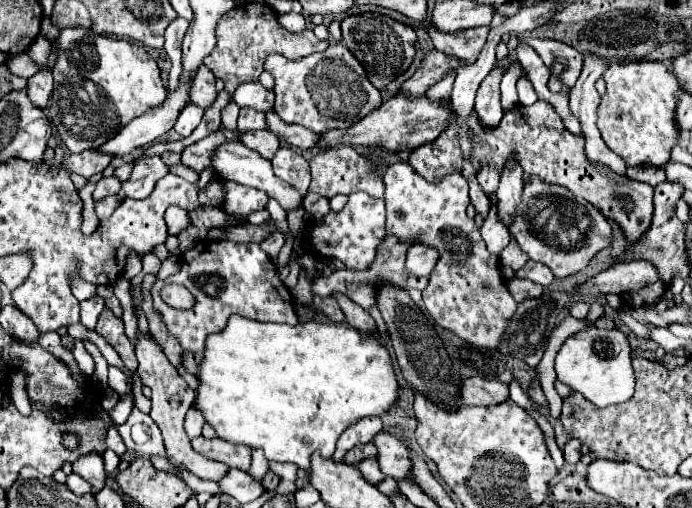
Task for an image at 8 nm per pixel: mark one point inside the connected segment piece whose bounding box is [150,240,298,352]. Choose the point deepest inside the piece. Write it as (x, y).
(226, 278)

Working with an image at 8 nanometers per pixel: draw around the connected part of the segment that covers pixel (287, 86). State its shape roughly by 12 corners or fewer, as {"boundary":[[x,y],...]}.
{"boundary":[[342,42],[270,54],[274,112],[314,132],[382,104]]}

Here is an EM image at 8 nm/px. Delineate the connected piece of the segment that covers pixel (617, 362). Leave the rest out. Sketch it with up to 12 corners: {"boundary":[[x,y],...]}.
{"boundary":[[586,328],[556,356],[556,376],[598,408],[634,394],[622,330]]}

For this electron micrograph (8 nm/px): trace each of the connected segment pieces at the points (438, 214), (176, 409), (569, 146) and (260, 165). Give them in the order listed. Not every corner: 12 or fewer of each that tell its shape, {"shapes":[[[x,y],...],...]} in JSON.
{"shapes":[[[392,164],[386,232],[440,252],[430,316],[496,350],[518,304],[466,180]],[[152,336],[136,344],[168,462],[218,482],[230,466],[194,452],[184,416],[194,390]],[[548,102],[468,126],[472,164],[508,156],[622,228],[650,230],[654,188],[590,164]],[[242,142],[214,154],[218,176],[264,190],[286,212],[304,196],[274,176],[272,164]]]}

